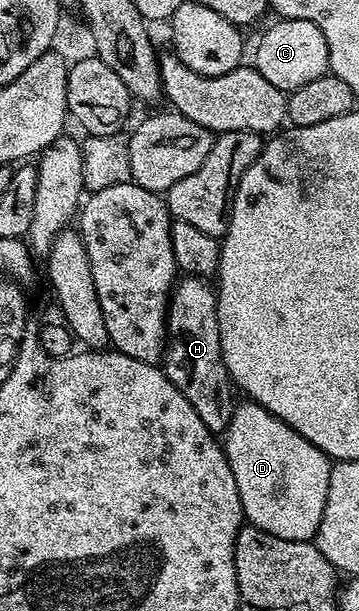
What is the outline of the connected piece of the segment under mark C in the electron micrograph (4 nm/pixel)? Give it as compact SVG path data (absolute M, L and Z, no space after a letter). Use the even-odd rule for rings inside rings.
M282 18L274 22L276 24L272 28L264 30L263 37L255 48L253 66L259 71L261 78L273 82L277 90L290 94L301 86L328 75L329 46L325 42L325 34L321 34L321 30L313 26L313 22Z

